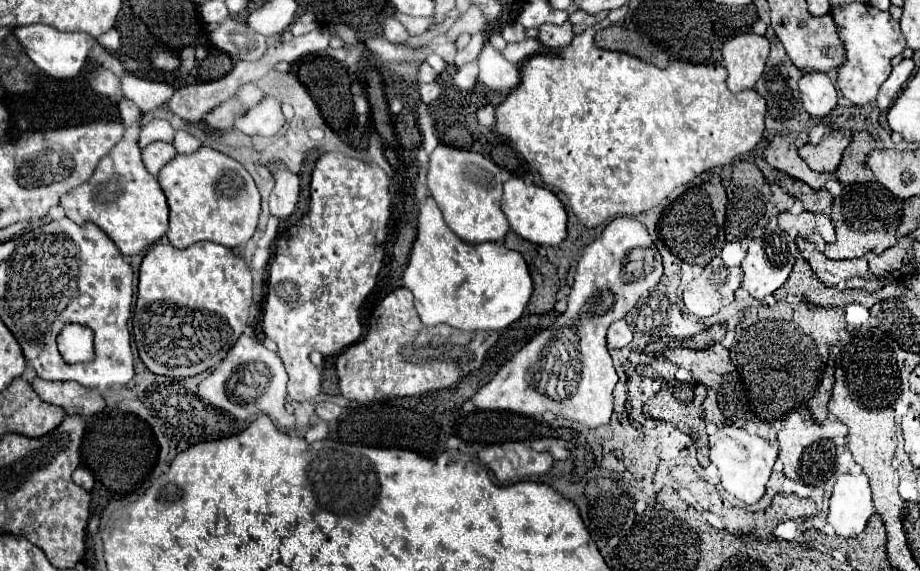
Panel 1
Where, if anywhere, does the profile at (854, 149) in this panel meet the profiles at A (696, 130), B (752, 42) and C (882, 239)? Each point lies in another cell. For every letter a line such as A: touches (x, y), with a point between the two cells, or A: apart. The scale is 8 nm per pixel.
A: apart
B: apart
C: touches (858, 183)

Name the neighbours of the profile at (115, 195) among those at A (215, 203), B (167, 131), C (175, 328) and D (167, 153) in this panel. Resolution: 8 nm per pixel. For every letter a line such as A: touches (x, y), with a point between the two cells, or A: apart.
A: touches (166, 204)
B: touches (138, 137)
C: touches (152, 244)
D: touches (146, 168)

